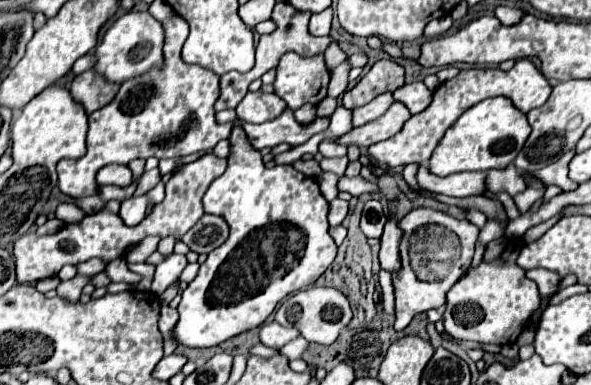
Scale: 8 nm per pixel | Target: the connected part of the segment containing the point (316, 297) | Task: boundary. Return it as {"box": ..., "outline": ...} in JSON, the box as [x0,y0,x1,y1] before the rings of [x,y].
{"box":[276,288,352,344],"outline":[[[306,288],[300,290],[286,300],[282,300],[280,308],[276,310],[276,322],[282,326],[294,326],[308,342],[316,344],[332,344],[340,332],[352,320],[352,310],[346,296],[336,288]]]}

